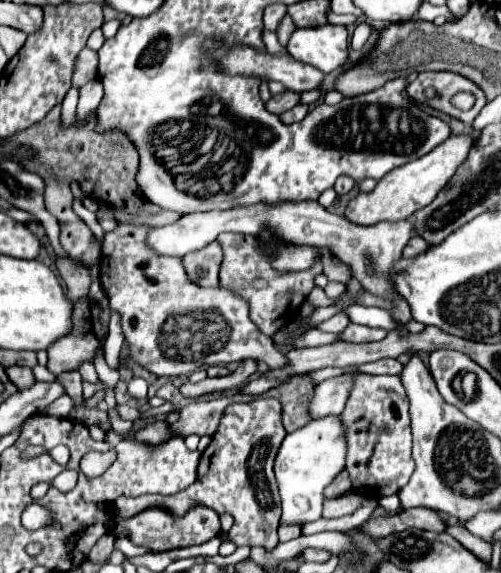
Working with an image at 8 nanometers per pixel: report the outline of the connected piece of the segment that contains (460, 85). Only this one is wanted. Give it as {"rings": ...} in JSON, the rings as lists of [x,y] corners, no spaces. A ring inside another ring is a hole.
{"rings":[[[421,72],[417,76],[417,80],[413,80],[409,84],[409,88],[407,88],[409,98],[413,98],[417,102],[419,102],[419,98],[425,98],[423,90],[427,86],[433,86],[437,90],[437,94],[439,94],[437,100],[429,102],[429,106],[435,108],[435,110],[439,110],[439,112],[445,112],[445,114],[449,114],[449,116],[453,116],[457,120],[461,120],[463,124],[471,124],[473,118],[485,106],[483,92],[473,82],[467,82],[467,78],[463,78],[459,74],[453,74],[453,72]],[[459,92],[469,92],[469,94],[475,96],[475,106],[471,110],[463,112],[463,110],[459,110],[459,108],[455,108],[451,104],[451,98],[455,94],[459,94]]]}

